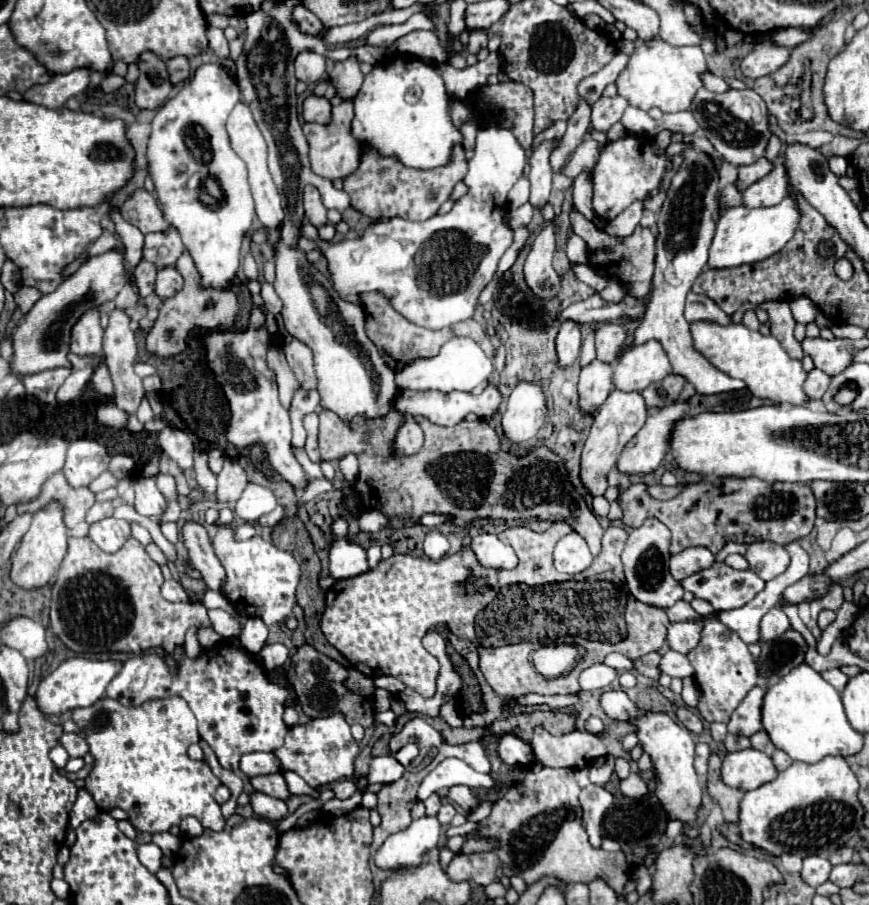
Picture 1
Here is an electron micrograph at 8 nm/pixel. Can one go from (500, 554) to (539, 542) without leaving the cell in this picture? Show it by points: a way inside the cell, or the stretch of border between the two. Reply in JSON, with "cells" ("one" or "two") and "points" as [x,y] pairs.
{"cells":"two","points":[[491,569],[513,570],[519,564],[519,558],[516,556],[515,550],[510,545],[503,543],[498,538],[498,535]]}

